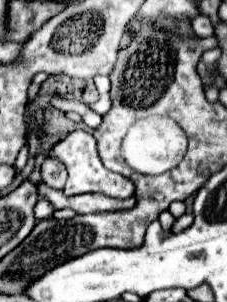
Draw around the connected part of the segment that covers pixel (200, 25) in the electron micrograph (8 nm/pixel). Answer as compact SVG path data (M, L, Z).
M195 16L195 20L191 20L189 24L191 24L191 30L195 32L195 36L199 36L199 38L211 36L211 22L207 20L207 16Z

